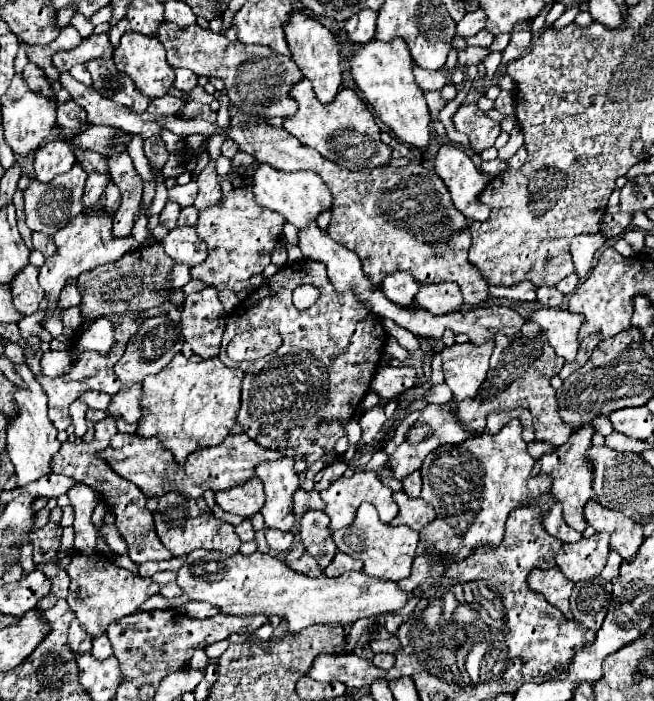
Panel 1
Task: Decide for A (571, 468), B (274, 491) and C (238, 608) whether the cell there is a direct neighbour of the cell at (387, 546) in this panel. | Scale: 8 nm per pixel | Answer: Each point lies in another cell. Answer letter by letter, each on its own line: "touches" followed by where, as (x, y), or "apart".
A: apart
B: apart
C: touches (377, 578)

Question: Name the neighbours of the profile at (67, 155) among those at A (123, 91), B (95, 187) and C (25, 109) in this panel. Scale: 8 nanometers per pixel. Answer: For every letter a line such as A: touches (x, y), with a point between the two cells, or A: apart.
A: apart
B: apart
C: touches (42, 143)

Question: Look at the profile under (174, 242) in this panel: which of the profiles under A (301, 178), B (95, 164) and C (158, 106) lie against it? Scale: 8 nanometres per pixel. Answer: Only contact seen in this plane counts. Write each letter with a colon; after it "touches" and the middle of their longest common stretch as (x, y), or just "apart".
A: apart
B: apart
C: apart

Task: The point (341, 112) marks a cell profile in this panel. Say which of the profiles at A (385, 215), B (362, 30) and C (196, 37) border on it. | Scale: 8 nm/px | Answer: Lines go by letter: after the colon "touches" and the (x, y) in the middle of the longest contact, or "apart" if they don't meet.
A: touches (328, 158)
B: apart
C: touches (293, 98)

